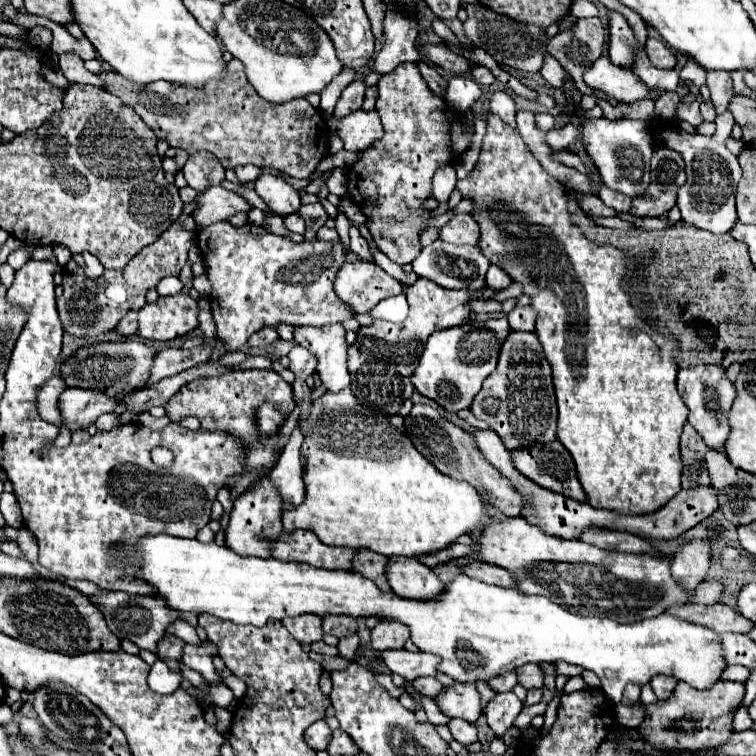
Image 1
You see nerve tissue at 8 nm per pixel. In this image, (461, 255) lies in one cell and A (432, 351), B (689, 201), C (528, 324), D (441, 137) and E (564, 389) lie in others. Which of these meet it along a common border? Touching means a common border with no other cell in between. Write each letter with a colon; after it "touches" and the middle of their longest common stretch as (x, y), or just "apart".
A: apart
B: apart
C: apart
D: touches (417, 255)
E: touches (484, 254)

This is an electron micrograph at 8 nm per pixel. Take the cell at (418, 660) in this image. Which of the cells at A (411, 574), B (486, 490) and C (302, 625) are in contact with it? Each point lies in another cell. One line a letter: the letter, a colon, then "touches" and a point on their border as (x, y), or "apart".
A: apart
B: apart
C: apart

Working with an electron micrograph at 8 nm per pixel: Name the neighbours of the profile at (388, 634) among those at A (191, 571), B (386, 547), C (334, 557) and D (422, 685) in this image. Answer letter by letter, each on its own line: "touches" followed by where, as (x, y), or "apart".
A: touches (401, 624)
B: apart
C: apart
D: apart

